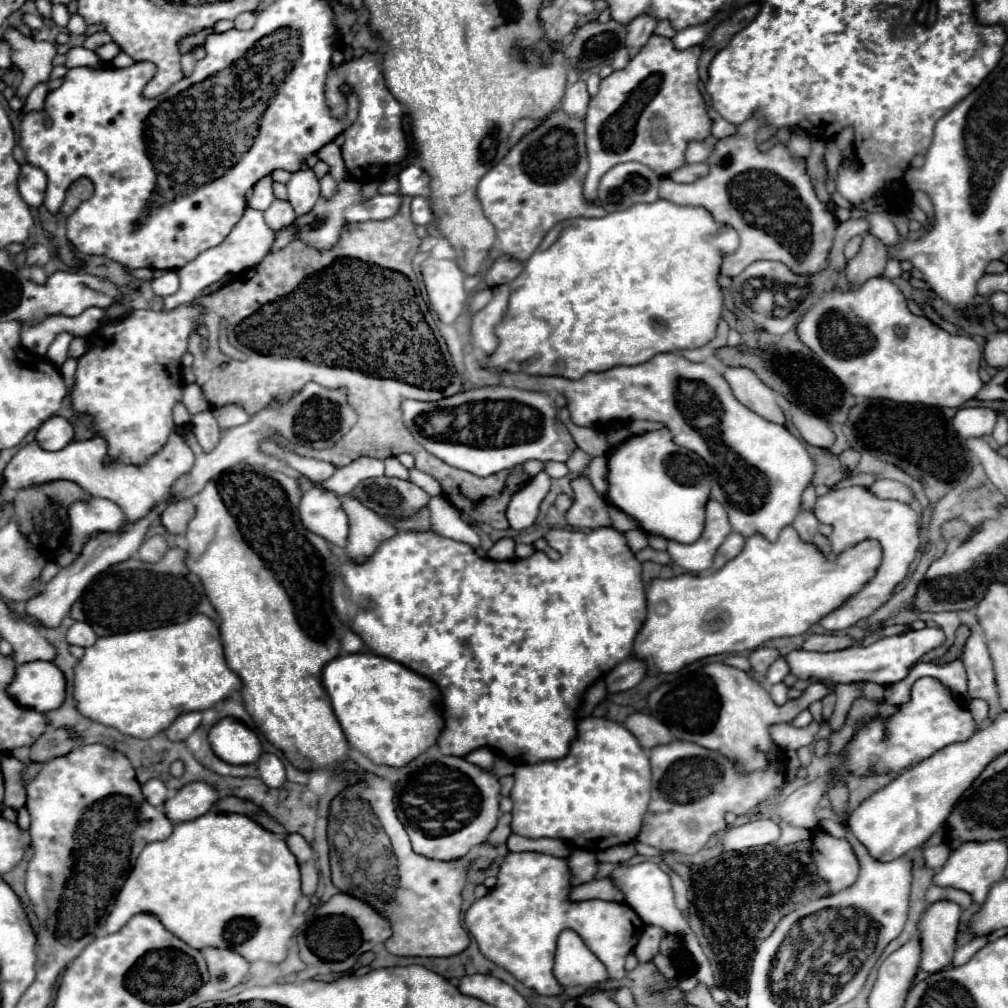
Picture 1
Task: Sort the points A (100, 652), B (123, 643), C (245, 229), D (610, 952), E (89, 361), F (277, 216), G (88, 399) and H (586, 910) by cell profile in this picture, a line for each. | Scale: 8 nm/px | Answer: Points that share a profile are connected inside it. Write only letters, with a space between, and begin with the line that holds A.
A B
C
D H
E G
F

